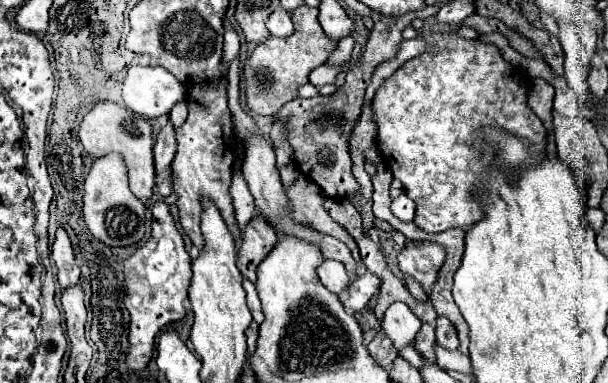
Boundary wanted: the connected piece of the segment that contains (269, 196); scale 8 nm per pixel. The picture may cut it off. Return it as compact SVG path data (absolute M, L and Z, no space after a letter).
M251 138L251 140L245 140L245 144L247 144L247 156L243 160L243 176L245 176L247 184L249 184L249 190L251 190L253 198L255 198L255 206L257 206L259 214L275 228L275 232L279 236L295 236L299 240L313 242L313 244L319 246L323 258L339 260L345 266L347 272L357 272L359 264L355 264L355 260L351 258L349 248L343 242L339 242L337 238L331 238L327 234L321 234L321 232L317 232L317 230L313 230L313 228L309 228L309 226L305 226L305 224L301 224L301 222L297 222L293 218L293 214L291 214L293 206L291 206L291 202L287 198L287 192L283 188L279 170L275 166L275 152L273 152L271 144L267 140L263 140L263 138Z

